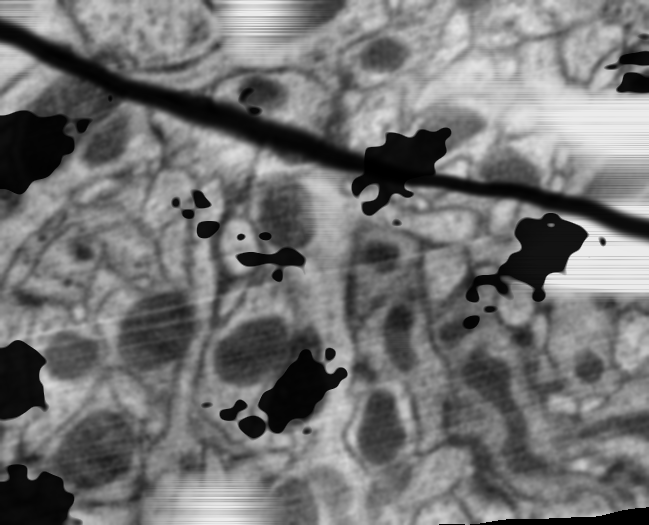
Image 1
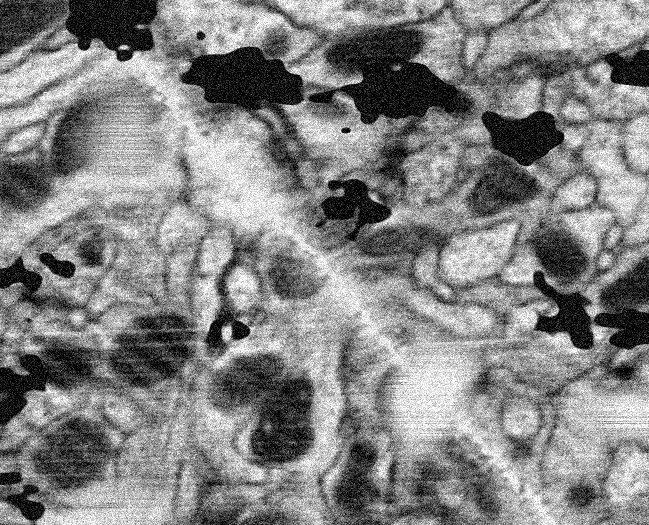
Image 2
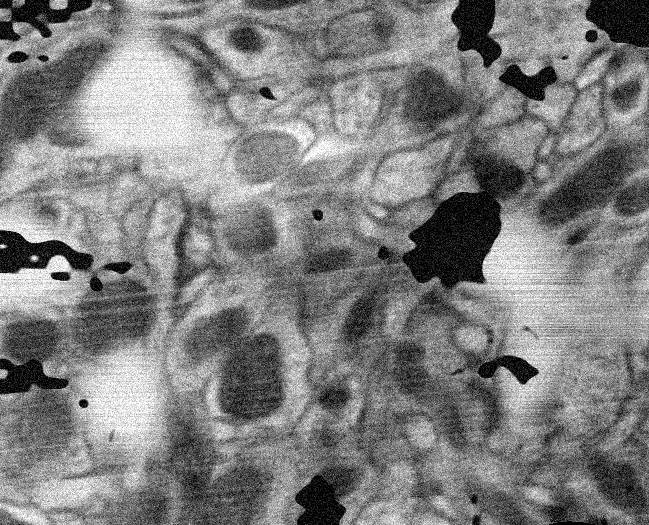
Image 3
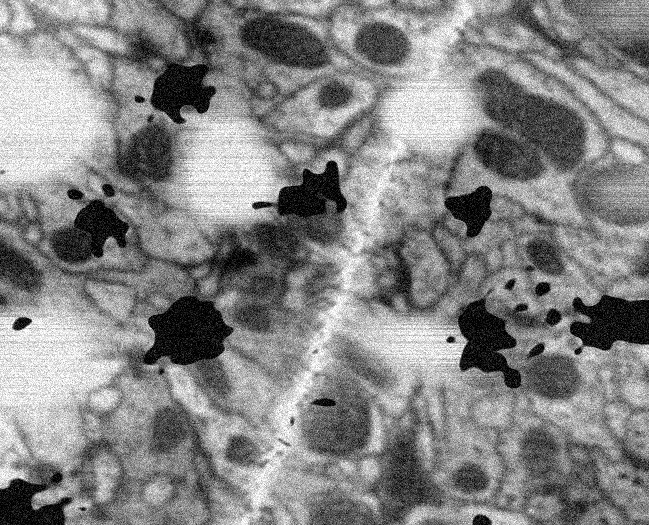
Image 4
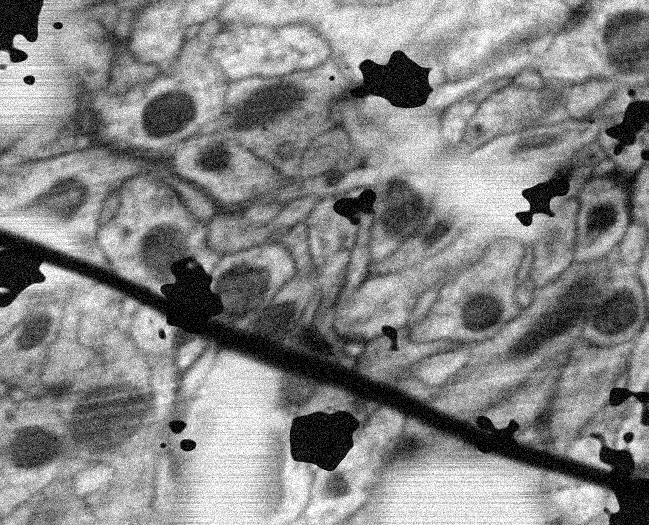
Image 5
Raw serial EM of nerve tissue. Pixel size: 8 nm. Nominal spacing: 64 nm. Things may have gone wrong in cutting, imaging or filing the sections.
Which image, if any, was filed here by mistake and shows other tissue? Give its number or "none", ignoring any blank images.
none

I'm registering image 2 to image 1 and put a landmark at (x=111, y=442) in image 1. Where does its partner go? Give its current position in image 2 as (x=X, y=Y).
(x=90, y=449)

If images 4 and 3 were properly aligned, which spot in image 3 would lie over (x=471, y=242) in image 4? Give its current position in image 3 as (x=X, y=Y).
(x=116, y=207)

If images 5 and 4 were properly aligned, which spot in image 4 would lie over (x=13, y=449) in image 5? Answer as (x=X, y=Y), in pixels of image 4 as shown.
(x=571, y=379)

